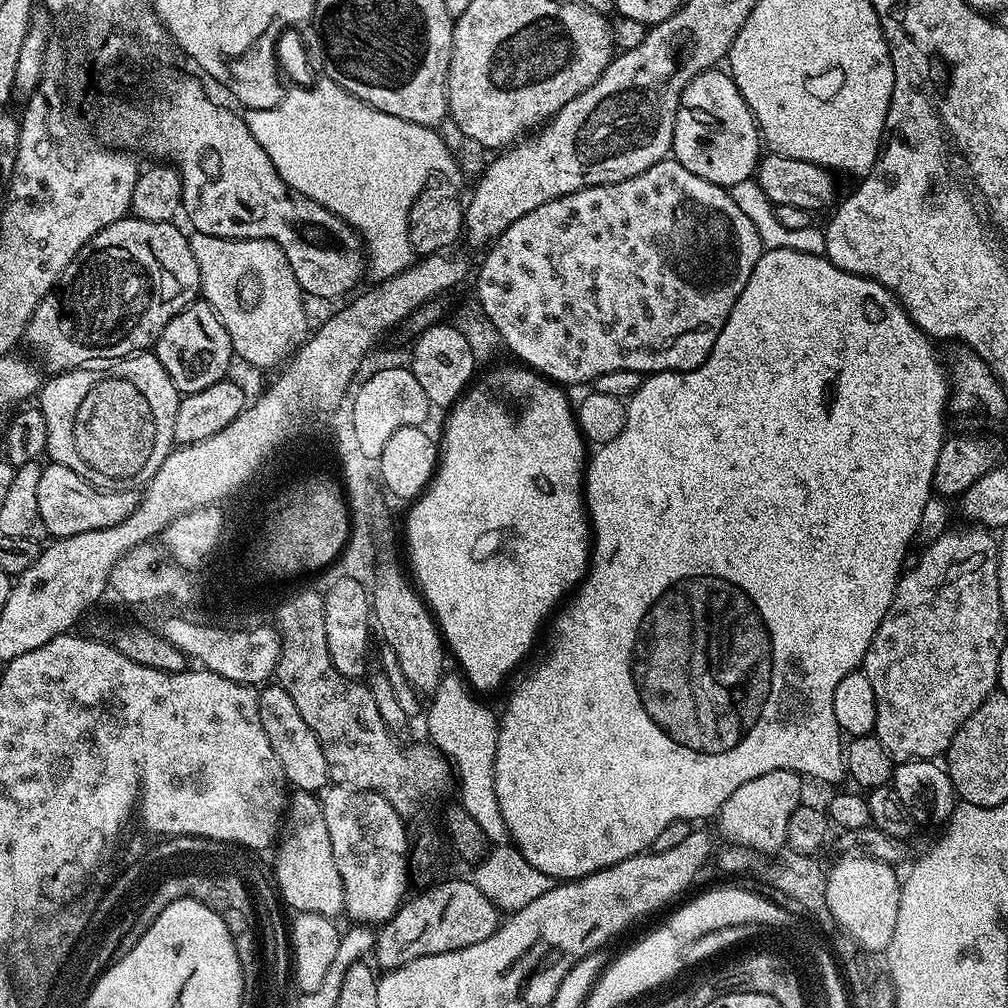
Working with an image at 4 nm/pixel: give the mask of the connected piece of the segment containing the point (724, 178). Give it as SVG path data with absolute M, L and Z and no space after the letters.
M715 66L685 86L674 122L671 155L690 174L730 189L755 173L762 159L762 137L738 86L727 71L720 70Z

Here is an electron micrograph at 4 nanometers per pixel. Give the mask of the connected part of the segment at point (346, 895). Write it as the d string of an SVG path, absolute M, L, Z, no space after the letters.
M329 785L321 795L323 806L323 817L326 821L326 828L330 835L330 844L334 848L334 860L338 864L338 874L342 877L344 912L352 916L352 920L357 923L381 924L391 919L398 911L405 896L406 884L408 882L408 868L410 869L410 838L406 836L405 819L377 792L372 792L363 788L352 788L344 785Z

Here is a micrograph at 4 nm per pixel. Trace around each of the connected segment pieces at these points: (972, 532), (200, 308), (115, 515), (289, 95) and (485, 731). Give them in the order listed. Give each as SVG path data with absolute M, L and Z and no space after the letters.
M964 526L968 528L956 528L947 530L935 541L929 543L920 552L918 566L914 566L912 572L904 572L900 581L896 584L896 593L890 602L890 610L886 618L878 626L874 638L864 655L862 670L866 678L870 678L870 686L874 686L874 698L880 705L880 713L876 719L875 735L886 746L886 750L892 755L893 761L901 760L936 760L947 753L954 734L964 725L964 720L978 710L986 697L996 688L998 678L998 658L1002 654L1002 646L1006 642L1004 628L1006 621L1002 618L1002 606L998 598L998 540L989 529L983 526Z
M203 302L188 304L162 330L156 339L154 355L170 374L174 386L181 394L206 390L206 386L225 379L228 363L234 360L230 334L214 309Z
M45 463L38 478L38 514L46 522L48 536L59 538L86 534L86 530L102 530L106 526L118 526L136 508L138 496L131 492L105 492L83 480L74 470L61 464Z
M327 78L321 80L321 84L316 82L309 87L296 86L285 91L284 99L273 108L249 108L243 113L243 118L250 126L250 134L254 134L258 146L262 146L270 162L274 162L274 170L278 170L282 182L286 182L295 192L318 202L334 215L341 216L356 229L364 242L371 275L373 272L377 281L388 280L411 268L414 263L408 226L411 208L420 192L433 177L452 182L455 176L461 175L461 170L435 127L427 128L394 118L394 114L370 107L334 81Z
M454 672L445 673L438 687L432 693L429 708L424 719L430 736L429 741L441 755L451 762L458 788L459 803L480 825L489 843L500 844L507 839L507 828L502 812L498 807L497 791L494 790L494 758L497 757L499 719L467 684L467 681Z

